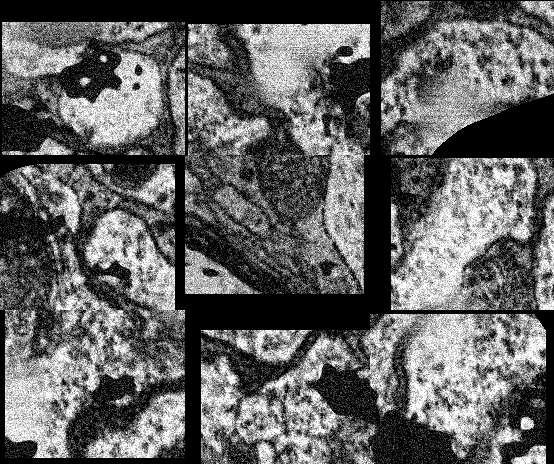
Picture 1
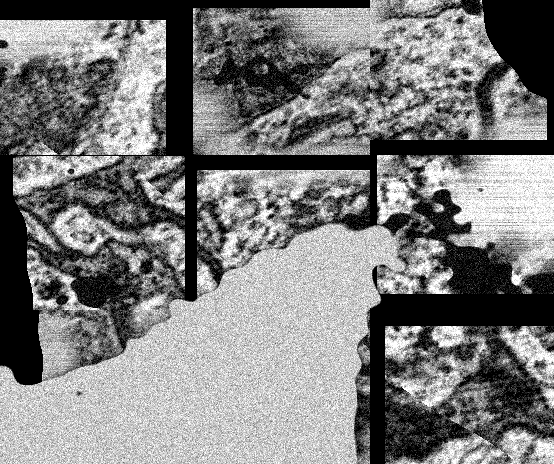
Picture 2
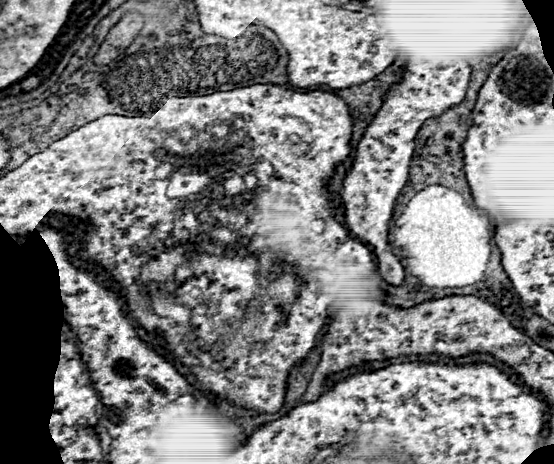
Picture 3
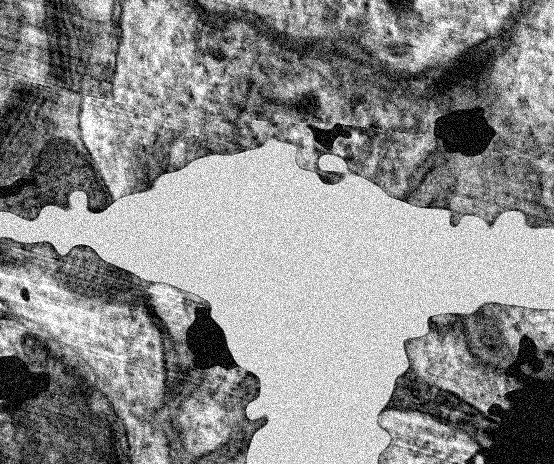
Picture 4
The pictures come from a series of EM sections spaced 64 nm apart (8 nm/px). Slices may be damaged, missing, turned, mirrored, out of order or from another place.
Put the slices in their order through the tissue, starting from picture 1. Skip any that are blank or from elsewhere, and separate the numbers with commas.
1, 3, 4, 2

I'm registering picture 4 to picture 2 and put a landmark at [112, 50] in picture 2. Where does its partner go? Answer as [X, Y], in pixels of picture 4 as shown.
[17, 331]

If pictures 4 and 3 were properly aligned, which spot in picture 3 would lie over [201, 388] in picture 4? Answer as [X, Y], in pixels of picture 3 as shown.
[408, 101]

